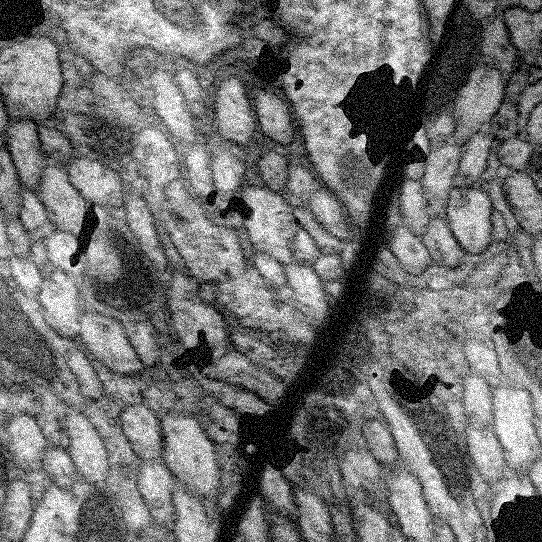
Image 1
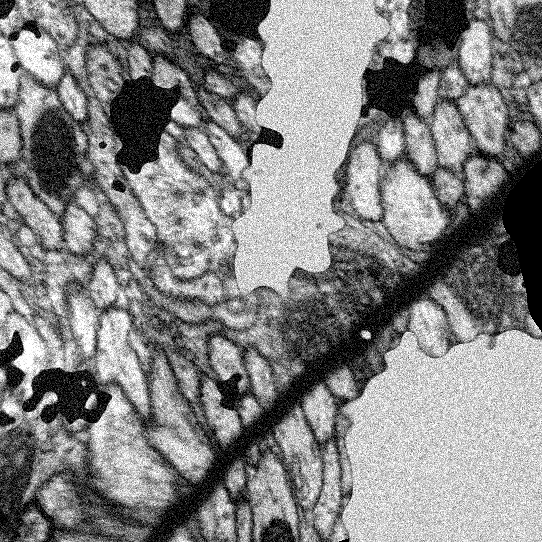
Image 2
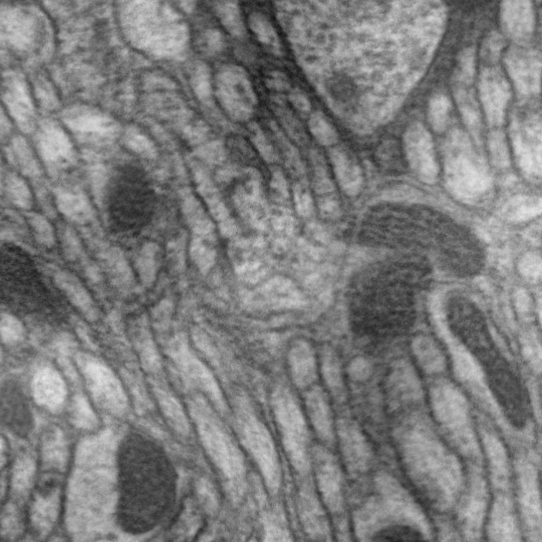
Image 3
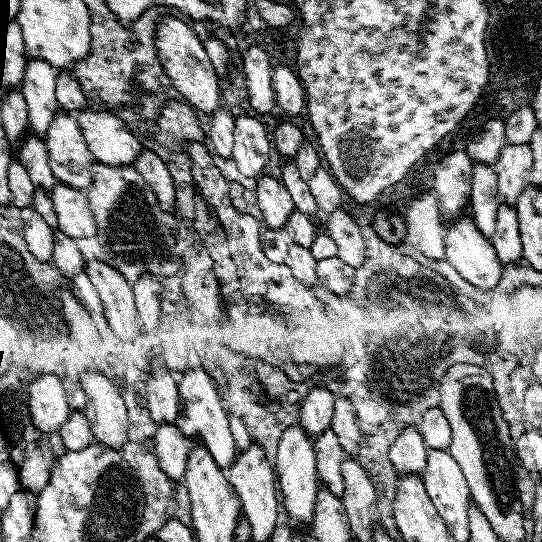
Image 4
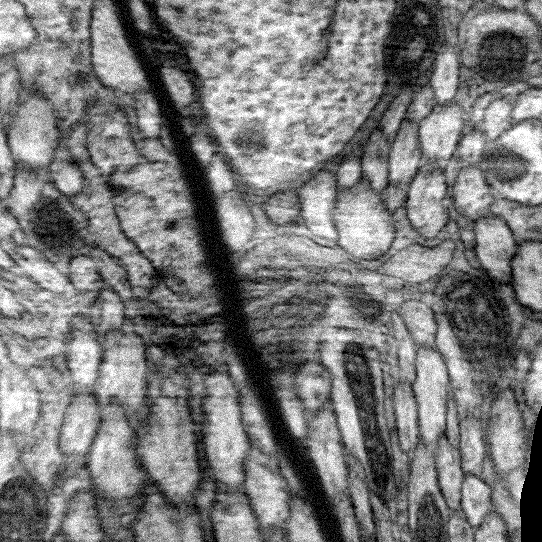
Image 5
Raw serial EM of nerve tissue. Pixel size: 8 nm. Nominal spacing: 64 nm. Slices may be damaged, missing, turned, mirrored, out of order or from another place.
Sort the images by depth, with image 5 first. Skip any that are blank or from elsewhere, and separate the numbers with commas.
5, 2, 3, 4, 1

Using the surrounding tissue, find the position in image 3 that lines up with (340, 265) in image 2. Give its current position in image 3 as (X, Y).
(395, 222)

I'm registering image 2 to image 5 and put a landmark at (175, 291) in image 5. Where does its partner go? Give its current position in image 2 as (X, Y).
(169, 263)

